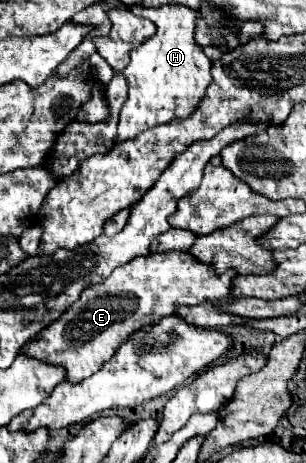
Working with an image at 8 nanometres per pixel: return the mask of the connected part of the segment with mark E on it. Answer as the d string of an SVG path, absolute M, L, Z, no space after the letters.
M152 252L148 256L134 258L128 264L116 268L102 284L94 284L86 288L86 292L82 292L80 298L58 320L54 320L52 324L48 324L48 328L40 332L40 340L28 342L22 348L22 352L40 360L48 360L50 364L62 364L66 368L66 380L80 382L90 374L94 374L102 366L102 362L106 362L114 354L114 348L122 340L126 340L130 332L138 330L142 324L158 322L162 316L174 314L176 306L182 304L196 306L196 304L204 304L206 300L232 298L234 276L238 276L234 268L226 270L224 274L218 274L212 264L204 264L196 260L190 252Z

